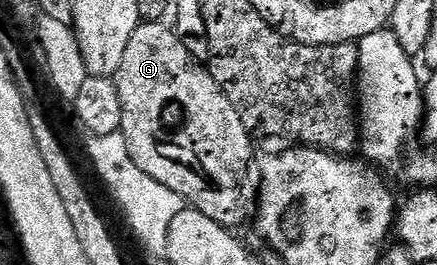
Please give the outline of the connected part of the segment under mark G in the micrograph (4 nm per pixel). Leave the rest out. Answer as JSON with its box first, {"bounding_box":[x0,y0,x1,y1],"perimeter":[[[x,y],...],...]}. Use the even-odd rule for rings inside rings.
{"bounding_box":[115,21,253,228],"perimeter":[[[142,21],[127,44],[127,52],[123,52],[115,81],[119,88],[119,104],[123,104],[119,133],[127,140],[131,160],[135,160],[151,180],[159,180],[163,188],[171,188],[171,192],[179,195],[192,209],[215,220],[215,224],[234,228],[248,214],[250,217],[250,207],[248,210],[241,206],[241,185],[253,158],[253,142],[249,139],[252,138],[251,132],[243,124],[231,100],[227,100],[219,84],[215,84],[208,69],[193,58],[187,48],[183,48],[183,40],[179,40],[172,25],[164,21]]]}

